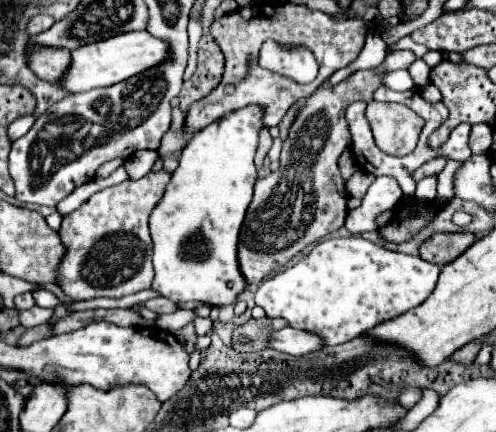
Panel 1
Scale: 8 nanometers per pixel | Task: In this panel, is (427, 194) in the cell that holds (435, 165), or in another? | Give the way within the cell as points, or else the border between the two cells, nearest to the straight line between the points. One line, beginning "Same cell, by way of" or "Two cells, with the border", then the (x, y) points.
Two cells, with the border (417, 181), (420, 181), (422, 178), (431, 175), (437, 175)

